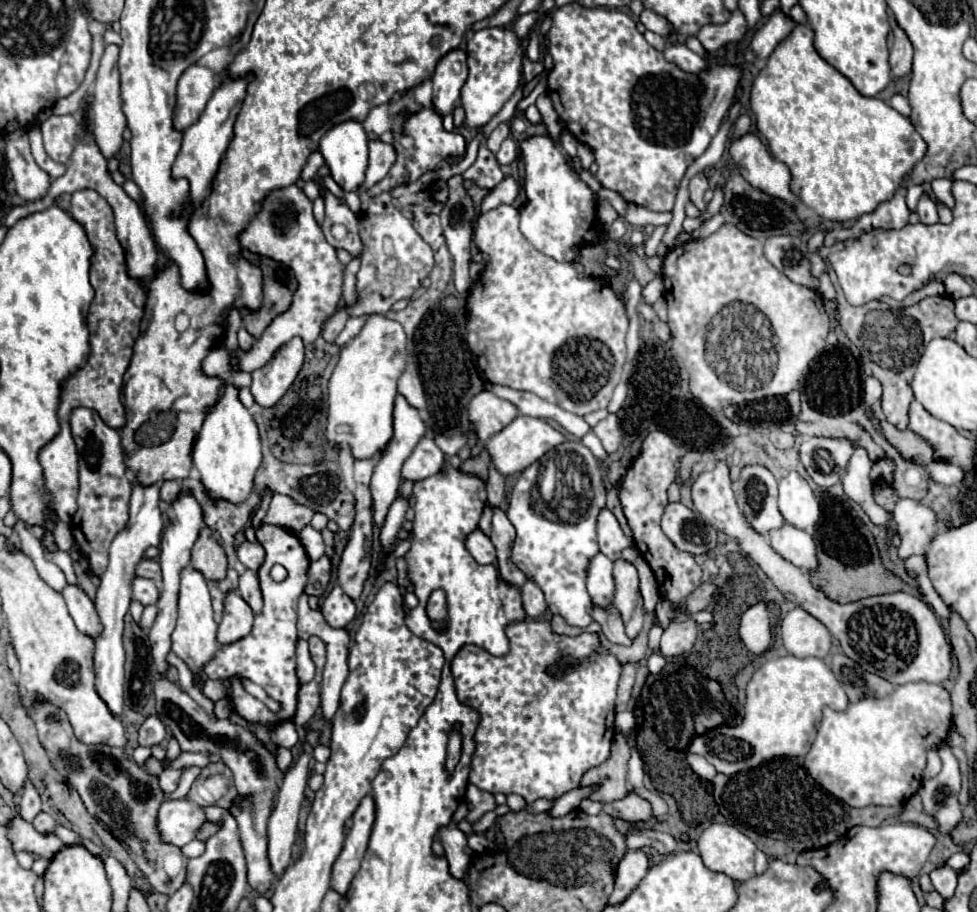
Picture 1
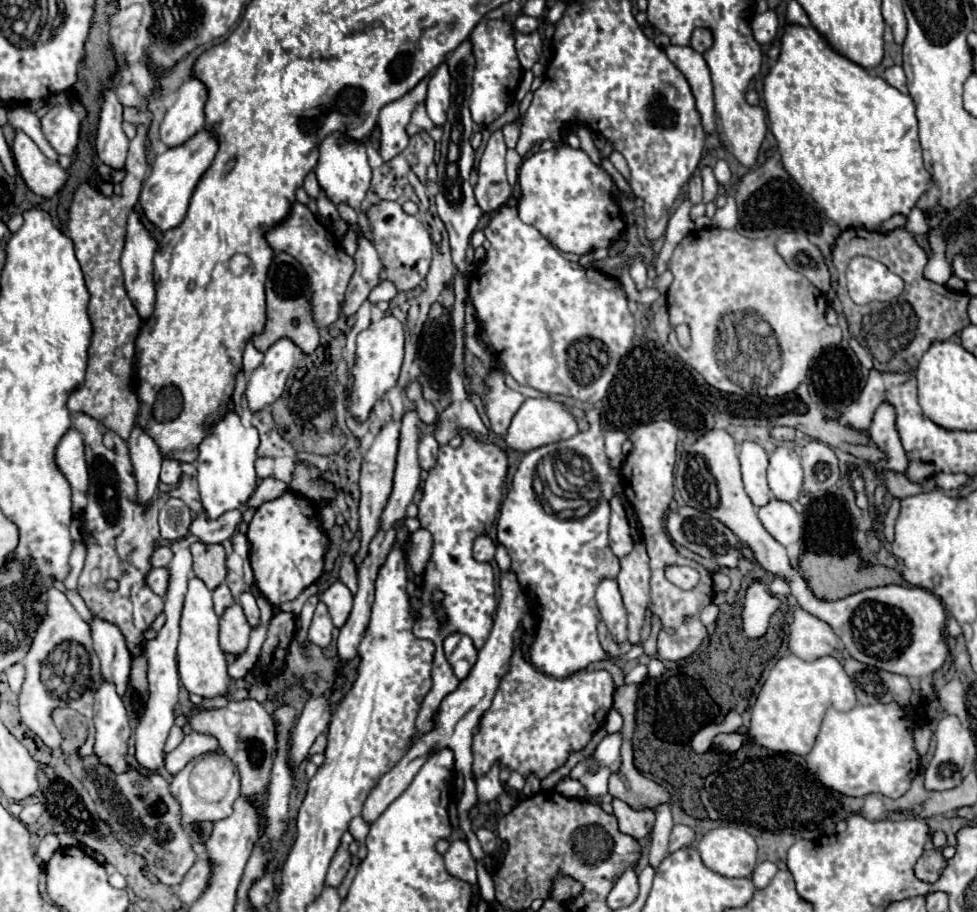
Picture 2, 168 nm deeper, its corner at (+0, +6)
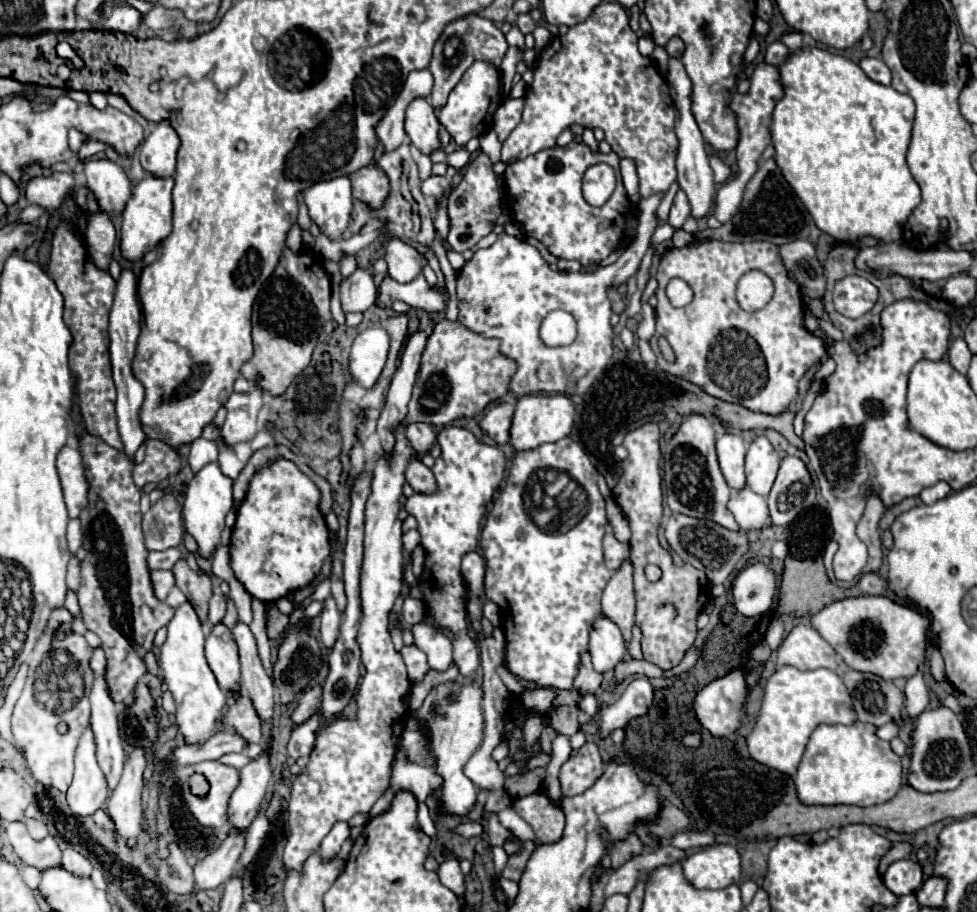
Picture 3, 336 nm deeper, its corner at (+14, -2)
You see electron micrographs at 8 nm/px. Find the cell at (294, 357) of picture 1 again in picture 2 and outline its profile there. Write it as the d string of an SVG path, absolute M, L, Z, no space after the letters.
M281 338L265 352L261 366L251 372L245 396L253 412L269 406L283 394L289 372L293 370L295 350L293 340Z

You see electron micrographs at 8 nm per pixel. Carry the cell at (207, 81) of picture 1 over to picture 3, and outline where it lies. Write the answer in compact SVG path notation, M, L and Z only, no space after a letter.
M159 122L149 138L141 144L141 166L157 178L171 178L175 174L175 156L179 136L169 122Z

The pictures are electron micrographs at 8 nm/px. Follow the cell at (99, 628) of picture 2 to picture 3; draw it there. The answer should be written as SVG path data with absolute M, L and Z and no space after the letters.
M97 648L93 652L93 658L91 658L91 670L95 674L93 690L91 690L91 696L89 696L89 700L91 700L91 730L93 730L93 736L95 736L95 744L97 744L97 762L99 762L101 770L105 772L109 790L113 790L121 778L121 772L123 772L125 748L123 748L123 739L120 733L117 712L115 712L115 704L113 704L113 700L109 700L109 688L105 684L105 666L107 666L105 654L103 654L101 648Z

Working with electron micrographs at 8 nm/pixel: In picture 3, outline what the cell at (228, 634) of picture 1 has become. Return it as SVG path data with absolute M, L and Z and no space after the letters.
M225 624L213 626L213 630L205 642L205 656L217 678L217 684L227 692L239 694L241 666L239 666L237 644L233 640L231 630Z

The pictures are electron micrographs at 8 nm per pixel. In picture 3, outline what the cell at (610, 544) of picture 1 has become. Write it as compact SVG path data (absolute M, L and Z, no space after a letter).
M605 534L603 552L605 552L605 564L609 570L617 570L629 558L629 548L621 544L613 534Z

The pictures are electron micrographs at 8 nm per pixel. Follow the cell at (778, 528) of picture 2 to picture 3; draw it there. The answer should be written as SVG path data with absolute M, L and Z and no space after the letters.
M747 486L741 490L733 490L727 506L743 530L761 530L765 528L765 520L769 520L765 496L755 494Z

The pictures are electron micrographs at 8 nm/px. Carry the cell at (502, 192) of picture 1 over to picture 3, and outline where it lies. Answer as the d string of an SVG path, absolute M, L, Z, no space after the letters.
M495 130L485 132L485 136L481 136L479 140L481 140L481 152L485 152L491 162L499 162L499 156L501 156L501 142L499 142Z

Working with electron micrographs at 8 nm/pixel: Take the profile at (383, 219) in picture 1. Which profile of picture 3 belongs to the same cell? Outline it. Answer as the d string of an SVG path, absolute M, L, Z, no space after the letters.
M391 238L385 244L385 260L389 266L389 276L397 282L411 282L421 274L419 252L399 238Z

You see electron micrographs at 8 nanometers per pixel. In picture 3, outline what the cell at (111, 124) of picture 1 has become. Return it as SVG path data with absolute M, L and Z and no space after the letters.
M89 160L85 164L85 178L101 212L113 218L125 210L131 196L131 182L121 166L109 160Z

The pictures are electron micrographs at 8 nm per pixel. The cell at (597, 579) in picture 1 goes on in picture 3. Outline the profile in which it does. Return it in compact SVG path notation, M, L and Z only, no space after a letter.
M599 616L593 622L593 632L589 640L589 654L593 658L593 668L601 674L609 672L623 660L625 652L627 652L625 640L617 624L613 624L605 616Z

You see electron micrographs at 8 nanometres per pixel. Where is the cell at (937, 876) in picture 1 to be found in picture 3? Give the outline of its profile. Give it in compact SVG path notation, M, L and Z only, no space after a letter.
M897 860L883 874L883 882L897 896L915 894L923 884L921 864L915 860Z

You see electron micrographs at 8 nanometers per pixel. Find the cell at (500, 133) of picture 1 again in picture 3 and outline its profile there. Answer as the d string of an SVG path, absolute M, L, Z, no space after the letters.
M479 152L465 168L465 176L461 184L449 194L447 198L447 214L449 214L449 234L447 242L455 252L471 250L483 236L487 236L495 220L501 216L501 194L499 194L499 182L491 168L491 160Z

